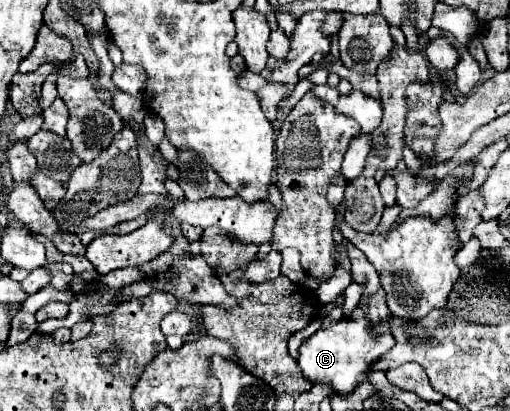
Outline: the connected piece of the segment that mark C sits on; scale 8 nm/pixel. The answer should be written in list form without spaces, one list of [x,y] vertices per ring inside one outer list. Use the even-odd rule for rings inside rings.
[[[383,288],[379,289],[369,299],[369,311],[361,313],[361,307],[355,309],[355,313],[349,319],[341,319],[329,329],[315,331],[307,343],[299,347],[299,367],[307,381],[313,385],[325,383],[329,385],[337,395],[349,395],[353,393],[361,383],[363,377],[371,371],[371,365],[393,347],[393,337],[389,333],[387,319],[391,317],[387,305],[386,293]]]

